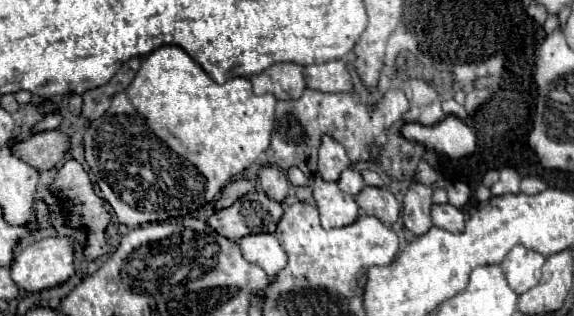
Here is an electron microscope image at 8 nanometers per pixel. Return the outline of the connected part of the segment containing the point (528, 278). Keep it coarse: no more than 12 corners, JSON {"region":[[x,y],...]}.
{"region":[[517,245],[501,261],[521,295],[541,281],[545,257]]}

